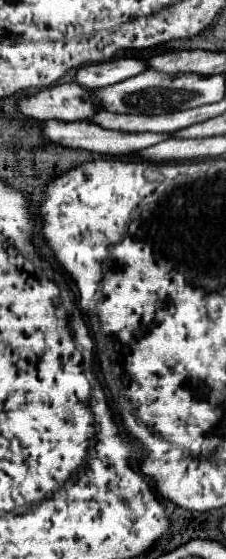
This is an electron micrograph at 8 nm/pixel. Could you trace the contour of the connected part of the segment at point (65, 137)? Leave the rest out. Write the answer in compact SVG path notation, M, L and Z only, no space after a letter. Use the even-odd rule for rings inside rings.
M45 121L43 133L57 145L63 147L71 147L71 149L87 149L87 151L95 151L107 157L127 157L133 153L139 153L151 145L157 145L161 141L171 139L171 133L123 133L123 131L115 131L115 129L103 129L101 125L89 123L89 121L73 121L73 123L65 123L65 121Z

